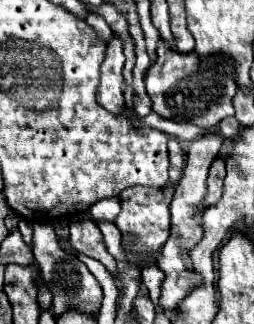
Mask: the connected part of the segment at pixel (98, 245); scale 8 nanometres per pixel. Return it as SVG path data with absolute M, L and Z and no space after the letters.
M72 222L70 224L70 244L80 254L86 254L94 260L100 260L104 266L108 266L108 272L116 270L116 260L108 254L102 232L94 222Z

